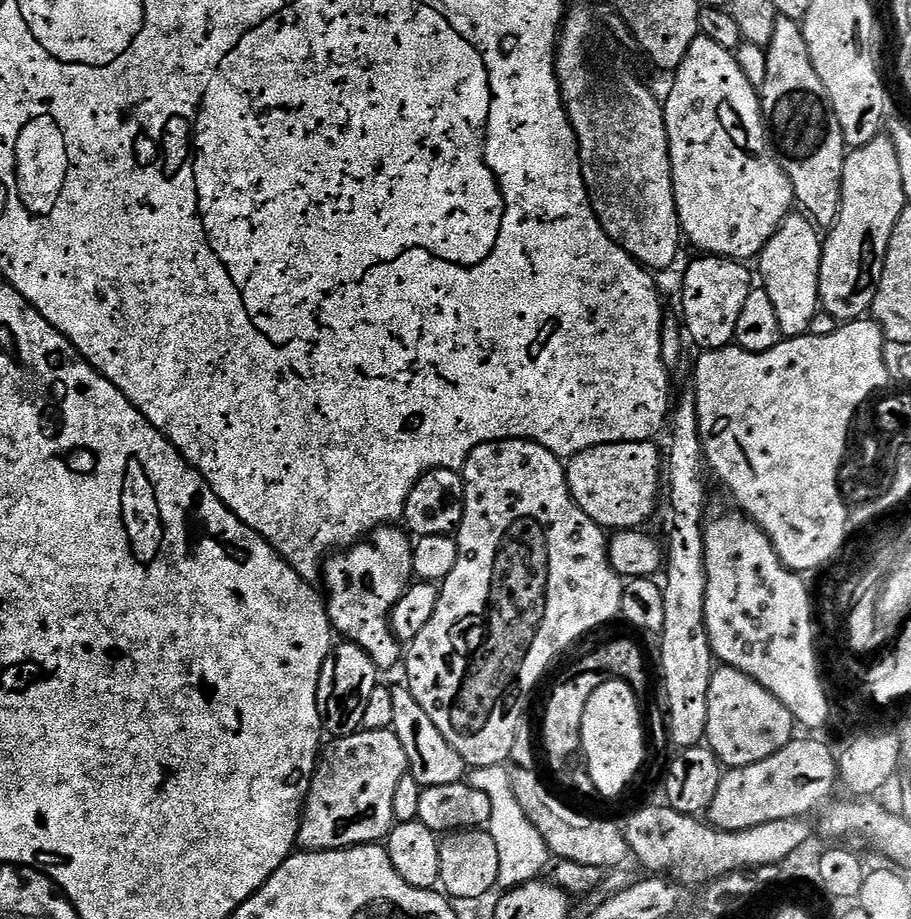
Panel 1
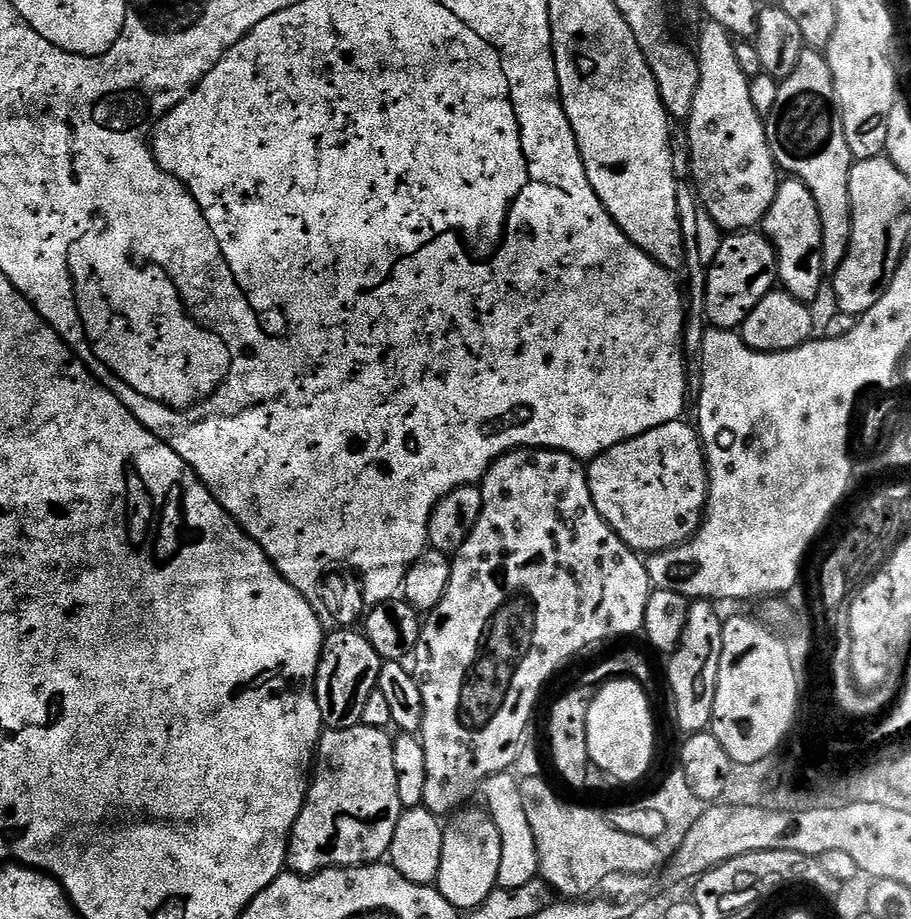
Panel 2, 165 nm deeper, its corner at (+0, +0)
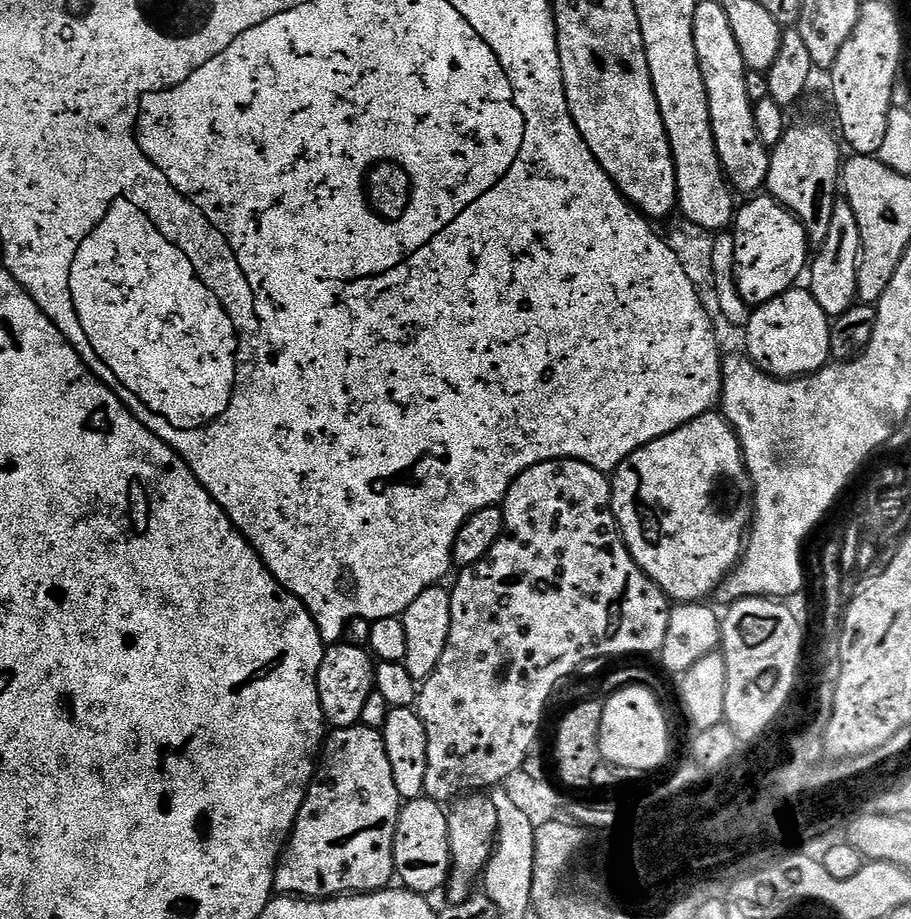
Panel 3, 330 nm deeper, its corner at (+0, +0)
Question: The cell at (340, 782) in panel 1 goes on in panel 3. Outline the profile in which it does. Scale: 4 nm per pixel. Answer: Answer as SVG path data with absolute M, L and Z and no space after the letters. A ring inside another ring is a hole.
M363 726L329 731L318 756L316 774L308 785L308 793L276 865L275 891L305 900L384 891L396 876L394 834L401 807L398 786L394 786L394 774L390 771L390 758L386 758L383 735L375 728Z

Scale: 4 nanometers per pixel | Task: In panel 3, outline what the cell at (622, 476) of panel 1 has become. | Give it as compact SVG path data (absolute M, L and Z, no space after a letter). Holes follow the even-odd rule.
M719 411L704 412L694 418L689 424L684 424L678 430L634 450L634 454L627 456L611 473L612 486L612 513L616 525L620 527L620 534L624 537L624 544L630 550L634 562L643 570L651 580L662 589L672 602L704 602L708 595L715 593L728 577L729 572L739 565L746 551L746 525L751 521L754 511L754 497L752 495L752 482L747 468L744 466L744 452L740 448L740 439L736 431L728 425L727 420Z

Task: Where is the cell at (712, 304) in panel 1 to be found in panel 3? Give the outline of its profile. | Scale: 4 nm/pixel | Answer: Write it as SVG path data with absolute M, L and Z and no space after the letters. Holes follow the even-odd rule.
M756 194L749 200L749 204L739 205L730 235L734 242L738 294L748 305L759 306L787 292L800 275L800 279L805 275L810 264L810 245L796 215L787 212L773 196Z

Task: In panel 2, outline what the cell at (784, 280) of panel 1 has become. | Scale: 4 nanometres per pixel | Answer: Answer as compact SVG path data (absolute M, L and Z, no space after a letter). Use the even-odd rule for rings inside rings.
M784 178L777 183L774 202L764 215L762 231L776 248L778 262L778 284L783 291L789 292L794 298L805 302L813 302L820 296L820 287L825 287L826 273L822 266L822 218L818 218L818 202L814 202L814 194L801 180Z

